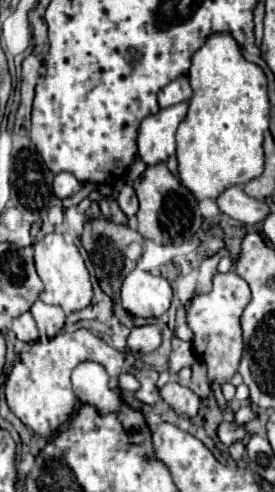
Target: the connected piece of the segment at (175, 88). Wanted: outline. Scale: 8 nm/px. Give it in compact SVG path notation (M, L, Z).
M178 77L176 81L172 81L172 83L168 83L166 87L160 89L158 105L164 109L164 107L176 105L176 103L188 101L190 97L192 97L192 89L190 89L190 83L188 83L188 77Z

